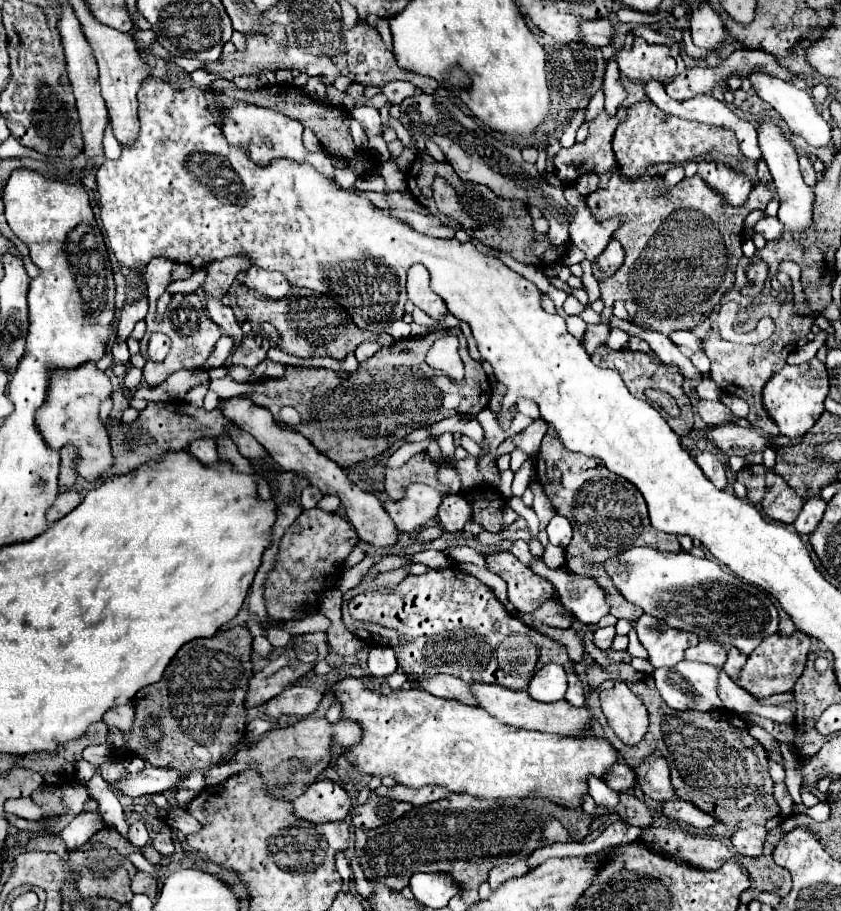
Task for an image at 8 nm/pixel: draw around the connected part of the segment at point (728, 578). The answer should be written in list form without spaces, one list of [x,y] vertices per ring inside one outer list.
[[[633,547],[611,557],[605,571],[621,595],[645,613],[665,619],[671,627],[691,631],[699,639],[733,645],[749,655],[765,637],[777,633],[779,613],[773,597],[725,571],[719,563],[699,559],[691,553],[663,553],[651,547]]]

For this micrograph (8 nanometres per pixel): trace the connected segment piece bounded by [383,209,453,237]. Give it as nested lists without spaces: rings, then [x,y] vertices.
[[[383,209],[383,211],[389,213],[393,219],[409,223],[421,235],[431,235],[431,237],[451,237],[453,235],[453,229],[445,227],[437,217],[421,215],[415,211],[403,211],[403,209]]]

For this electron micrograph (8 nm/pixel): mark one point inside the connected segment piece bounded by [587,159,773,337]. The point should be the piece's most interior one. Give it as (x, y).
(681, 249)

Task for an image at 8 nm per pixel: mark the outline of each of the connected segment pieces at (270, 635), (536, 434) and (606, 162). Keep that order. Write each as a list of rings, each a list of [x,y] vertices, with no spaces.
[[[267,627],[263,633],[273,643],[273,647],[287,647],[287,643],[289,643],[289,633],[287,631],[281,631],[281,629],[275,629],[275,627]]]
[[[537,419],[529,427],[525,427],[523,431],[511,435],[511,439],[513,439],[515,449],[521,449],[529,457],[533,457],[533,455],[537,455],[539,445],[541,445],[541,439],[543,439],[545,433],[547,433],[547,425],[543,423],[543,419]]]
[[[621,107],[615,117],[601,113],[591,121],[589,135],[583,143],[561,151],[561,181],[571,183],[583,173],[607,173],[617,167],[615,155],[611,151],[611,137],[619,119],[625,119],[625,109]]]

